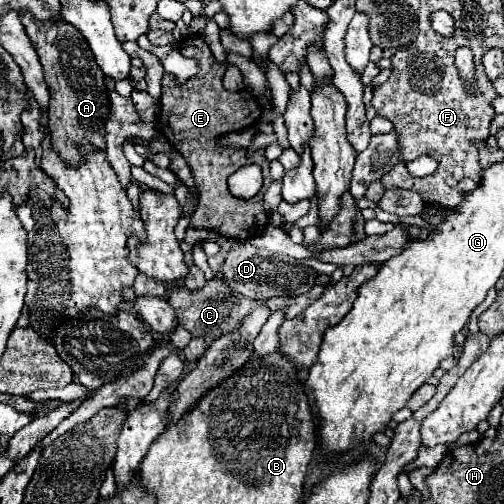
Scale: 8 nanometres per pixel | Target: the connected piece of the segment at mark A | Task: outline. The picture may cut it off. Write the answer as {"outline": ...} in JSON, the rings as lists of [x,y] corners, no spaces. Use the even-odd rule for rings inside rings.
{"outline":[[[22,14],[22,24],[38,52],[38,58],[44,66],[44,76],[50,88],[50,110],[48,126],[52,138],[52,150],[64,162],[78,164],[90,150],[106,150],[104,126],[110,114],[110,96],[106,86],[106,76],[98,70],[94,56],[74,26],[60,22],[36,22],[30,14]]]}

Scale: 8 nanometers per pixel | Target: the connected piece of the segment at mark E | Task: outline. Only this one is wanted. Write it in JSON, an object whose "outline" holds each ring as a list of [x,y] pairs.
{"outline":[[[190,34],[186,42],[180,44],[180,52],[186,58],[194,58],[198,62],[198,74],[188,78],[184,84],[176,82],[176,76],[164,74],[162,78],[162,112],[160,112],[160,130],[168,138],[168,142],[186,158],[192,178],[198,186],[198,208],[190,220],[192,228],[206,228],[214,230],[220,236],[234,238],[234,240],[248,240],[256,232],[264,230],[268,224],[268,214],[262,206],[262,192],[256,194],[250,200],[236,198],[228,190],[228,176],[238,170],[244,164],[260,164],[264,172],[264,188],[266,190],[272,182],[270,176],[270,162],[264,156],[264,150],[256,152],[254,156],[246,156],[244,148],[222,148],[214,144],[214,138],[232,132],[242,130],[244,126],[256,124],[256,120],[262,114],[260,104],[250,92],[228,92],[222,86],[222,76],[226,72],[224,66],[214,62],[210,48],[202,40],[202,36]]]}

